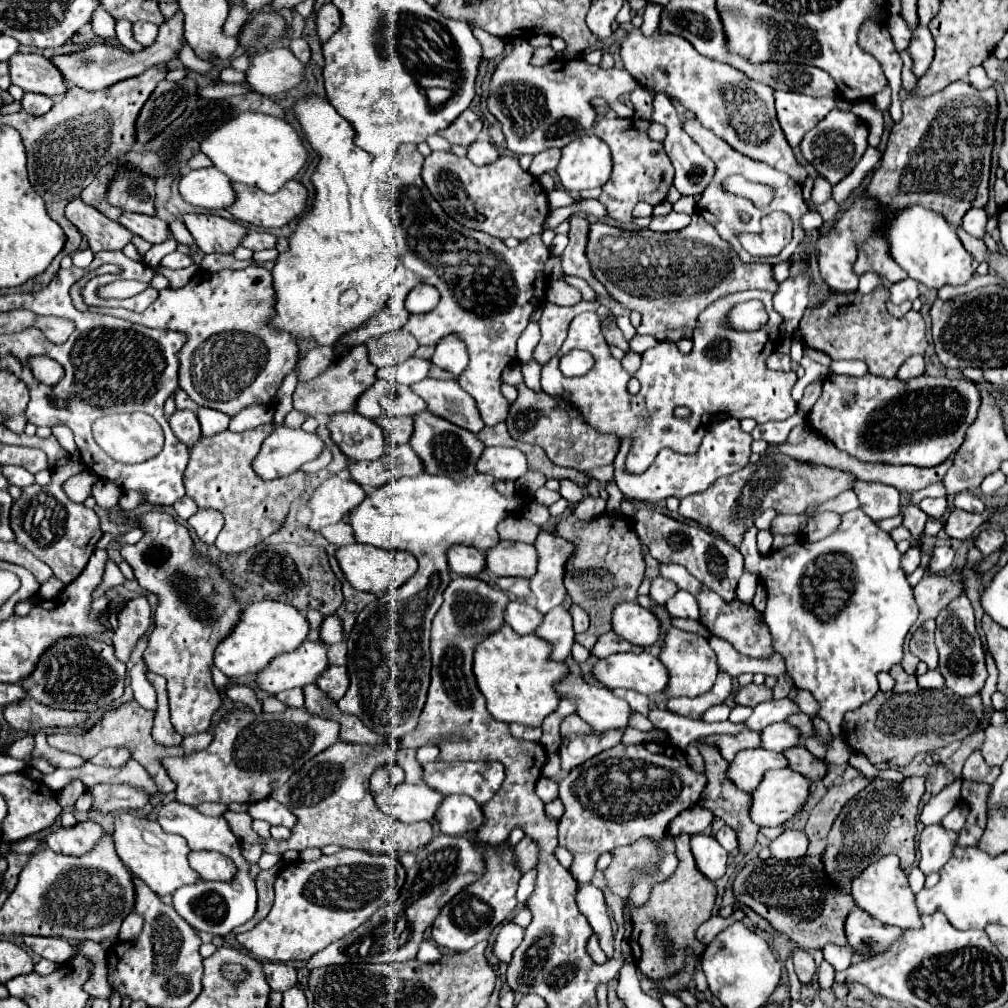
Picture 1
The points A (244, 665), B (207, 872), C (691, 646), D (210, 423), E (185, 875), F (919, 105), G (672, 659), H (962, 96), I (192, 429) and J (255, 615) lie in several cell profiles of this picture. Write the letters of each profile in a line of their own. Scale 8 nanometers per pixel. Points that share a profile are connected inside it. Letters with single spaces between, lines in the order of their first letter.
A J
B
C G
D
E
F H
I

